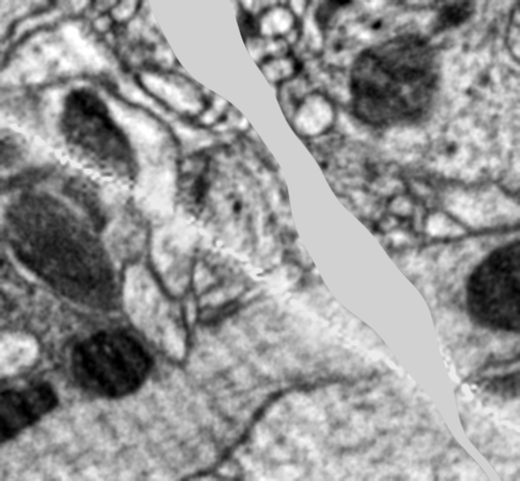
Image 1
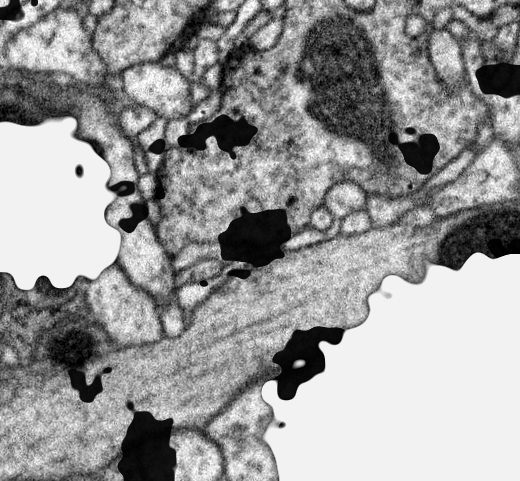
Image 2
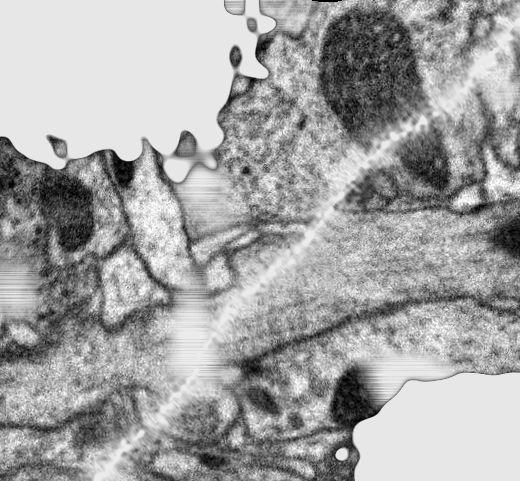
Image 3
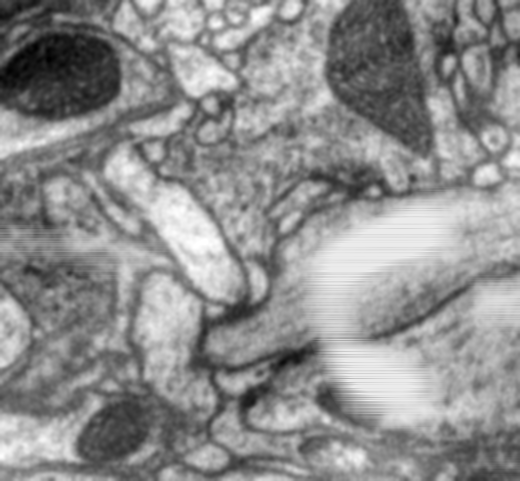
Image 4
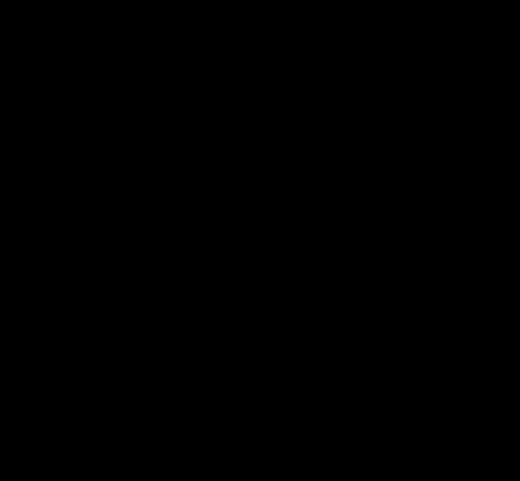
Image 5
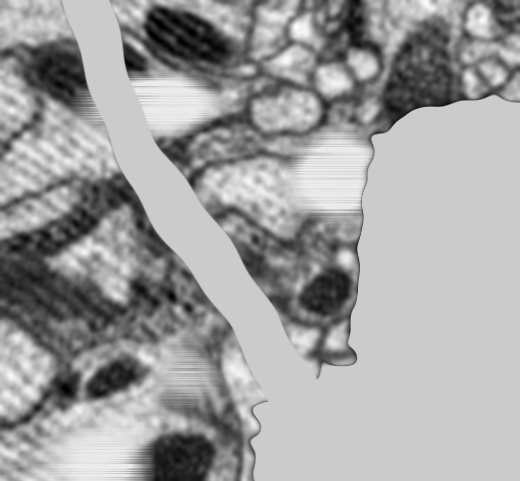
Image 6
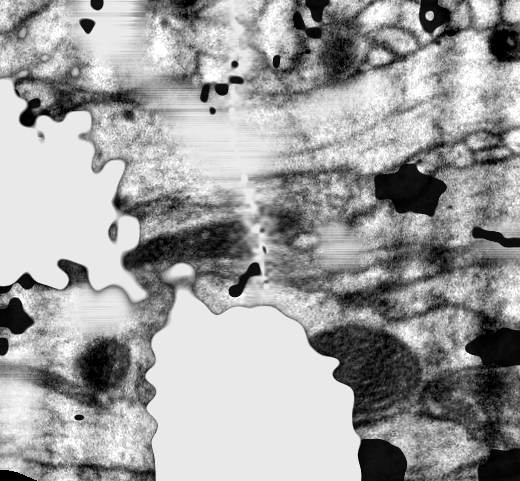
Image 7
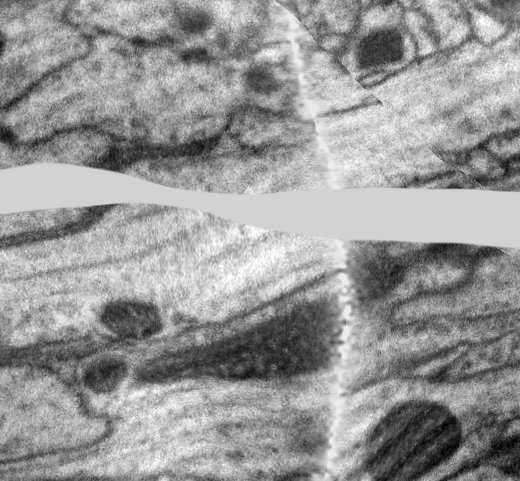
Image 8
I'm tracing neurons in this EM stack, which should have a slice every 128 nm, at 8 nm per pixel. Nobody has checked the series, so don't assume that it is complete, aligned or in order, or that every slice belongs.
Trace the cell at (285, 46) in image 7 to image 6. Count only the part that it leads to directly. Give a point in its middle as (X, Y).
(336, 84)

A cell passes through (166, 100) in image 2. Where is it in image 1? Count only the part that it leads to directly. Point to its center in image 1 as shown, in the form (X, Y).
(181, 95)

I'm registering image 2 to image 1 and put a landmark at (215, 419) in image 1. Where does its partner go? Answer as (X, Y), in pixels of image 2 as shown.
(184, 380)

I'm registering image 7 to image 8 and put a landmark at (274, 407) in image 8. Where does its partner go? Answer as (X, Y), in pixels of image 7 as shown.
(208, 288)

